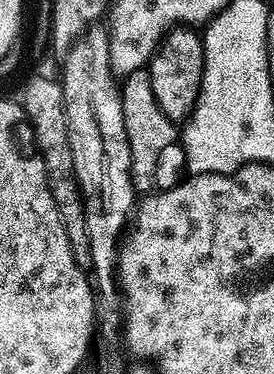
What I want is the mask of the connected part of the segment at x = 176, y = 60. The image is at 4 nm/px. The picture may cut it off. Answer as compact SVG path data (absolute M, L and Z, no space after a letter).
M172 26L164 33L152 59L147 65L154 98L174 122L184 122L191 117L192 107L200 93L204 73L204 42L199 31L188 26Z

